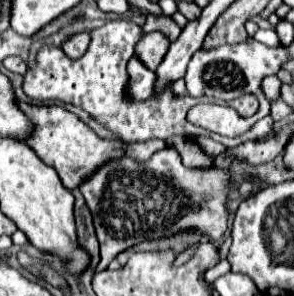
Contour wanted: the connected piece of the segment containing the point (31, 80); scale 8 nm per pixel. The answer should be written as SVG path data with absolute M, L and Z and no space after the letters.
M127 19L109 21L101 29L91 33L91 43L89 43L87 53L75 61L69 59L65 53L61 53L61 49L57 49L53 45L45 45L45 47L41 47L41 51L37 55L39 65L25 73L23 91L29 97L39 99L39 101L57 99L57 101L63 101L63 103L67 101L67 103L81 107L97 123L101 123L115 137L119 137L123 143L139 143L139 141L147 141L147 139L167 141L173 135L183 135L189 139L211 137L213 141L223 143L225 147L235 147L235 145L241 145L245 141L257 141L257 139L265 139L267 135L271 135L271 131L273 131L271 117L257 121L251 127L251 131L247 131L245 135L235 137L235 139L221 137L221 135L209 133L201 127L195 127L185 119L185 115L187 115L191 105L197 105L197 99L191 95L177 97L173 93L171 85L165 87L163 93L153 95L147 101L135 101L127 91L127 83L129 83L127 63L134 55L135 46L143 35L141 27L137 27L133 21L127 21Z

